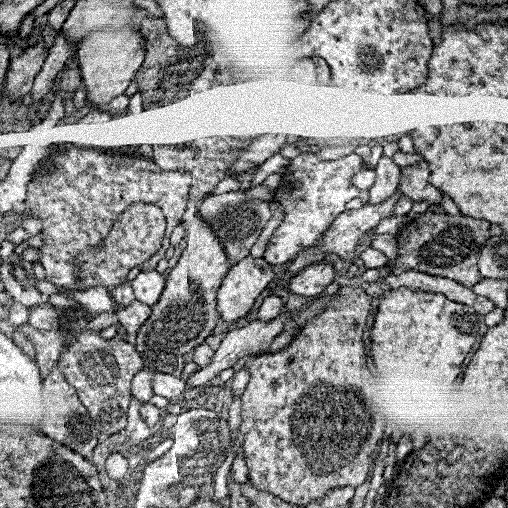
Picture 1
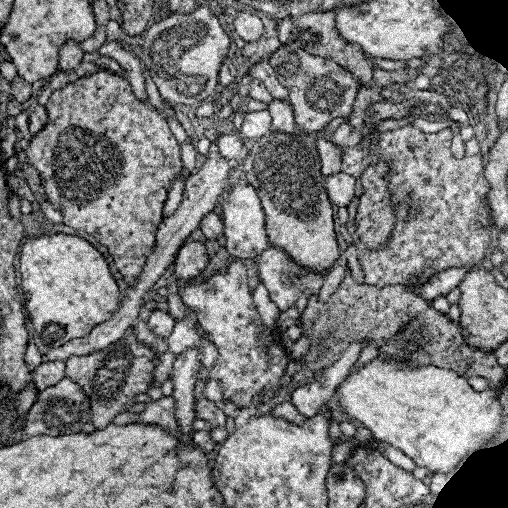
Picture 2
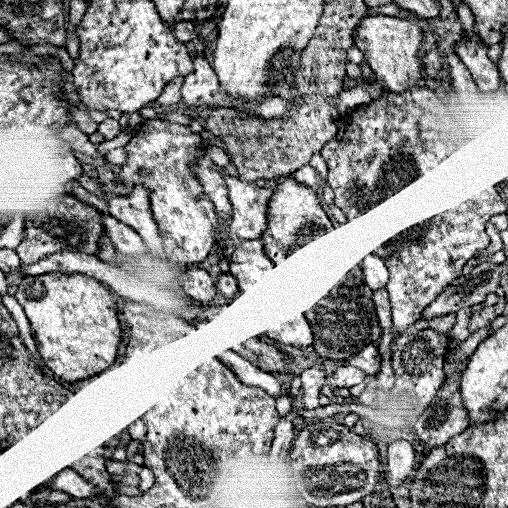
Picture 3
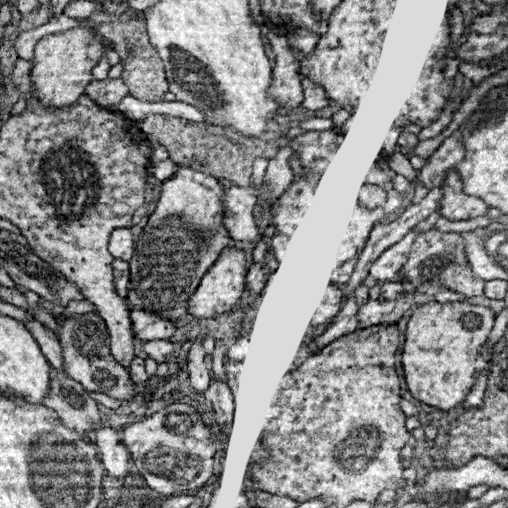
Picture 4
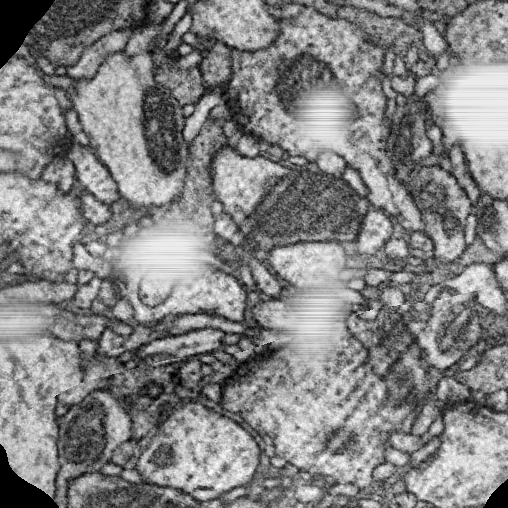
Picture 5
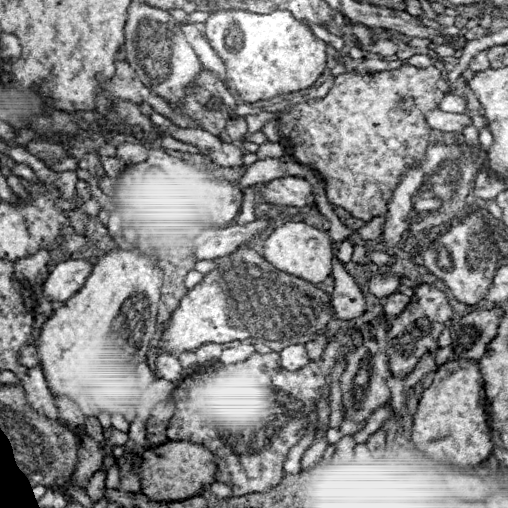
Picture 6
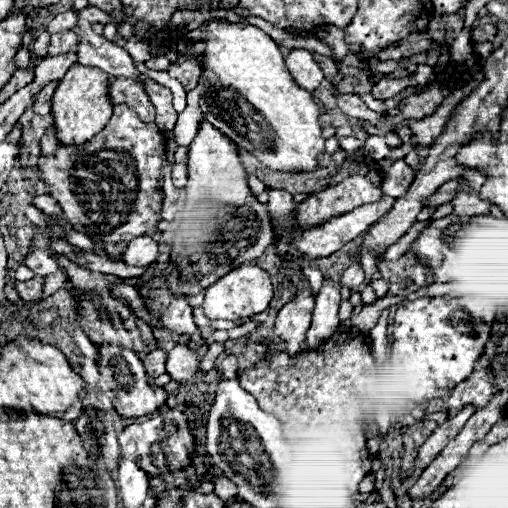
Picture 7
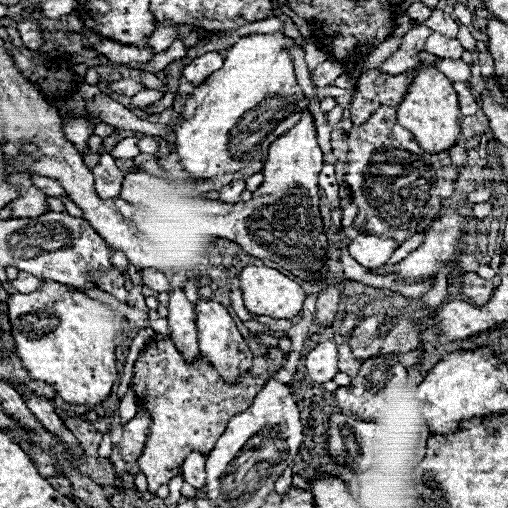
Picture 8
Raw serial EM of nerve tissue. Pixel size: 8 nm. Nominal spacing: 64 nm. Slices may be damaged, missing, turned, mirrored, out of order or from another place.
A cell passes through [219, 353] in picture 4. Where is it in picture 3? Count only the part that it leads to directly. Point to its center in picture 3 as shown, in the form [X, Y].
[283, 406]

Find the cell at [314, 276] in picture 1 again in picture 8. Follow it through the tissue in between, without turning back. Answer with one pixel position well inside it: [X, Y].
[220, 345]

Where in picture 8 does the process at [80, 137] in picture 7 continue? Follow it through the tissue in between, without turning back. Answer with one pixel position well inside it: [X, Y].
[429, 110]

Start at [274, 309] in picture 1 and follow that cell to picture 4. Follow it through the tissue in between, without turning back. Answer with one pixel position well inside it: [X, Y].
[255, 278]

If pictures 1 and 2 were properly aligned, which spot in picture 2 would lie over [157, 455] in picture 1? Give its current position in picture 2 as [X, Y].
[222, 57]

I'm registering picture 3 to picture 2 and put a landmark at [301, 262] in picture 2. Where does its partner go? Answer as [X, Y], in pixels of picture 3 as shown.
[280, 211]

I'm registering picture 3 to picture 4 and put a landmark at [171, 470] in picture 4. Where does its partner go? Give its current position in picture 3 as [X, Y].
[338, 482]

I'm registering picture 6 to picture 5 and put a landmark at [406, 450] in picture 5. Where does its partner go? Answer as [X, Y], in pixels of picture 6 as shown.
[465, 114]

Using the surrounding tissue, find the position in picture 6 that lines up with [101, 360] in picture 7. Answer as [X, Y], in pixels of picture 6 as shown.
[411, 353]

